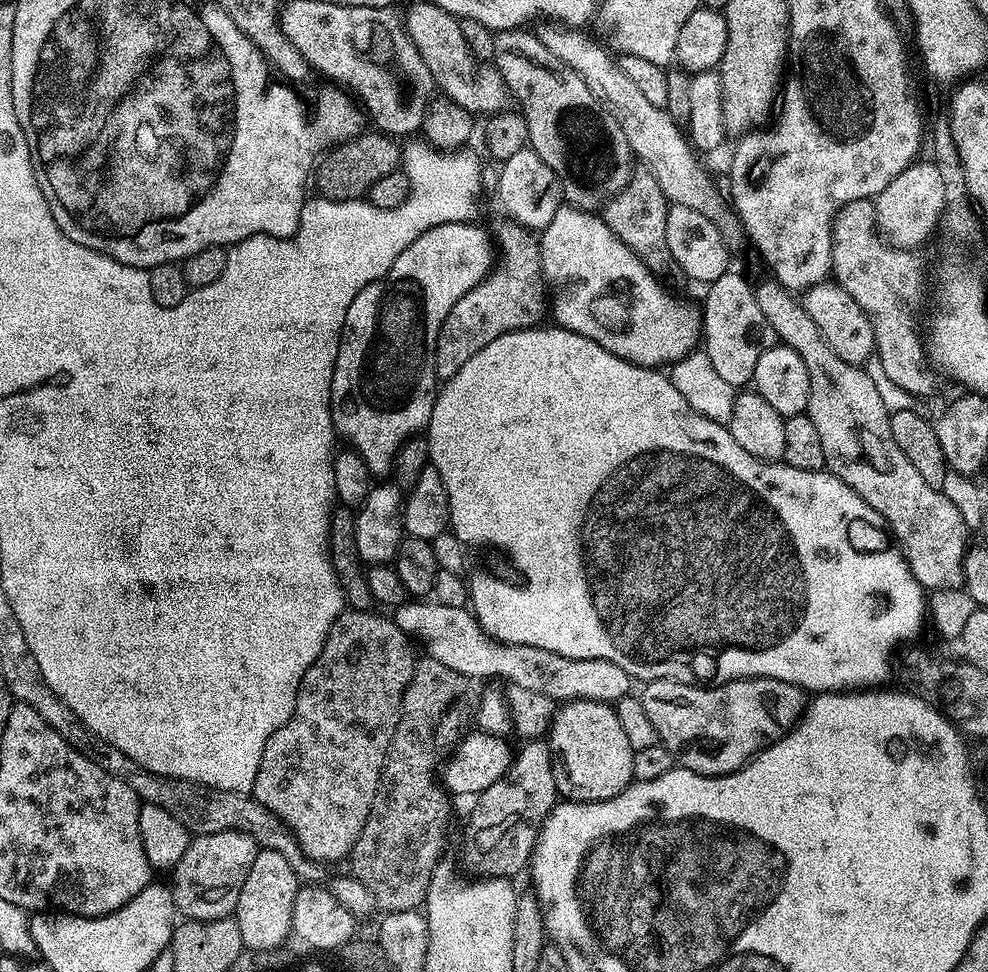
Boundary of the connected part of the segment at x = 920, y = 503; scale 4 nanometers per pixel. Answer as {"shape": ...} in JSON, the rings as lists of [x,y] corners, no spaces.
{"shape":[[[768,278],[765,284],[757,283],[755,289],[758,307],[762,309],[762,314],[766,314],[766,322],[774,326],[774,334],[779,343],[794,350],[794,354],[802,358],[806,374],[810,374],[810,402],[806,414],[818,429],[824,468],[842,482],[846,482],[846,486],[854,489],[878,513],[879,519],[885,525],[888,523],[892,527],[897,540],[895,543],[903,552],[917,582],[925,590],[960,588],[964,582],[964,558],[970,547],[970,529],[963,521],[962,514],[958,512],[958,507],[950,502],[941,489],[926,486],[926,481],[922,479],[922,474],[918,474],[918,470],[914,470],[910,458],[906,458],[906,454],[898,450],[898,442],[894,442],[894,434],[890,434],[890,413],[882,404],[881,395],[878,394],[866,368],[859,364],[842,362],[842,358],[838,358],[838,354],[834,354],[834,350],[826,346],[822,334],[818,334],[818,326],[814,326],[810,314],[806,314],[803,303],[789,289],[777,284],[775,279]]]}

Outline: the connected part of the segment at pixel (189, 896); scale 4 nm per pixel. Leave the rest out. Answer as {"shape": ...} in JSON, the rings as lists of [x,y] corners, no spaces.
{"shape":[[[219,832],[189,839],[182,862],[178,862],[178,866],[170,873],[170,887],[177,913],[189,920],[222,920],[231,917],[236,911],[238,894],[242,894],[242,882],[246,882],[246,874],[250,874],[250,866],[254,866],[257,851],[254,838],[241,832]]]}

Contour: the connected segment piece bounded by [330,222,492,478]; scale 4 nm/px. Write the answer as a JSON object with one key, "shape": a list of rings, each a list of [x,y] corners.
{"shape":[[[475,223],[467,224],[443,224],[442,226],[434,226],[434,230],[426,230],[426,234],[422,234],[418,238],[414,238],[414,242],[410,242],[410,246],[406,246],[406,250],[402,250],[402,254],[398,254],[398,259],[394,262],[394,266],[390,266],[390,270],[385,274],[382,280],[374,281],[370,286],[366,286],[366,290],[362,290],[358,294],[358,298],[354,298],[354,302],[350,302],[350,310],[346,310],[346,322],[344,329],[340,335],[340,349],[338,350],[338,358],[334,366],[334,374],[332,375],[332,385],[330,386],[330,406],[332,407],[332,426],[337,437],[340,436],[345,440],[347,447],[351,451],[356,452],[362,458],[362,462],[366,462],[366,466],[371,470],[373,477],[384,478],[384,476],[393,471],[396,462],[396,452],[401,448],[407,440],[411,440],[413,436],[423,433],[428,427],[428,419],[434,410],[434,402],[436,401],[436,393],[438,391],[438,381],[436,379],[436,343],[438,342],[438,330],[442,326],[442,322],[446,322],[446,314],[450,314],[450,310],[454,306],[454,302],[458,302],[458,298],[462,298],[462,294],[466,294],[478,281],[483,280],[488,274],[492,257],[488,250],[490,242],[484,238],[483,232],[475,228]]]}

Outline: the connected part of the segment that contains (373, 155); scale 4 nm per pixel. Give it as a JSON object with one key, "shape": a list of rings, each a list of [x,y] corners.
{"shape":[[[379,130],[368,131],[361,131],[360,135],[352,140],[335,145],[319,161],[314,172],[314,188],[316,184],[317,190],[320,191],[317,193],[323,199],[346,202],[367,197],[371,193],[374,182],[378,182],[378,178],[386,178],[401,167],[401,145],[394,142],[393,137]]]}

